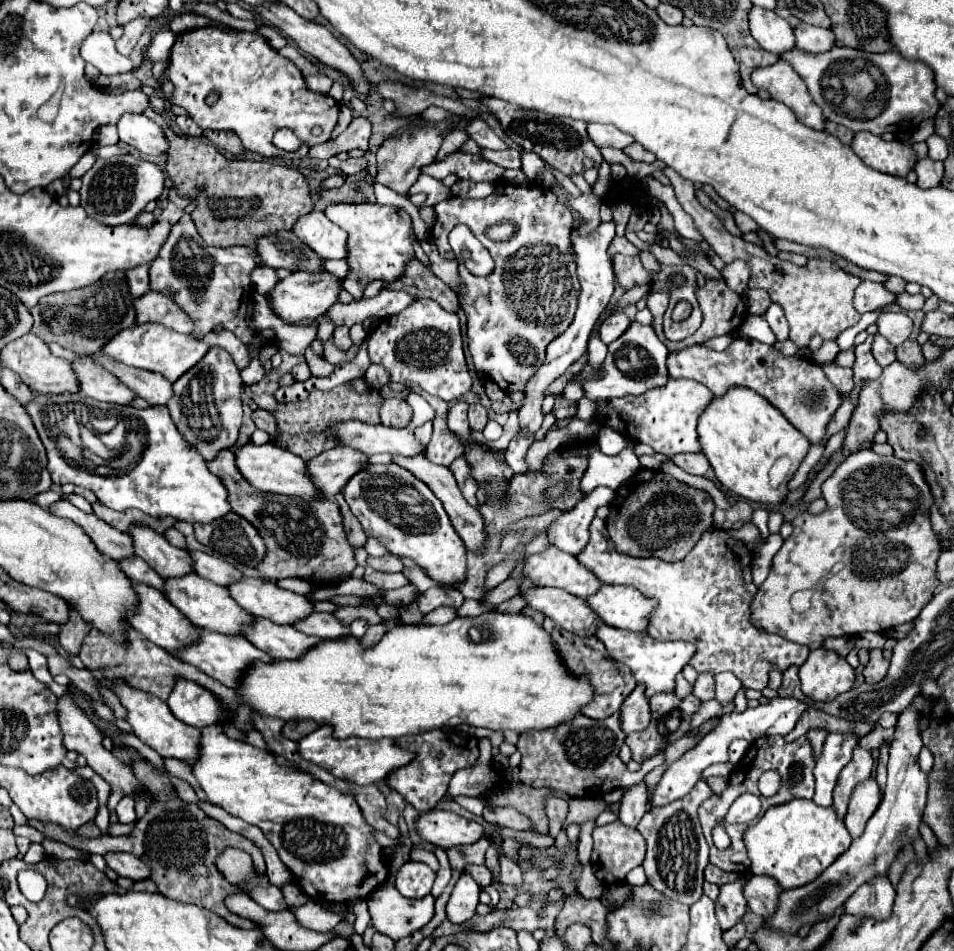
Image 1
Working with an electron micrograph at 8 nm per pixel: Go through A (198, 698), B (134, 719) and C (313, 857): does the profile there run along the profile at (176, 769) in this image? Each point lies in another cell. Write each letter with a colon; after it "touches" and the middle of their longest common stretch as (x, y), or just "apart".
A: apart
B: touches (177, 759)
C: touches (199, 784)

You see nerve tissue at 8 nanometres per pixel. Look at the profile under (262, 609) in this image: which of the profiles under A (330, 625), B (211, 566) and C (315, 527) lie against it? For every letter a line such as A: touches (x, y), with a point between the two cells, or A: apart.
A: touches (305, 619)
B: touches (236, 582)
C: touches (267, 580)

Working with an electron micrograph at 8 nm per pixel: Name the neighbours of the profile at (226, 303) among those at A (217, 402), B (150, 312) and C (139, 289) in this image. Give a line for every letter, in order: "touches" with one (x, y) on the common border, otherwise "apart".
A: touches (241, 377)
B: touches (178, 307)
C: touches (148, 277)

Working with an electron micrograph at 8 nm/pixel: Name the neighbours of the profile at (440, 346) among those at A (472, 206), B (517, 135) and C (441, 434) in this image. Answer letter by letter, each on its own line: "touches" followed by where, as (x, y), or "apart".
A: touches (465, 343)
B: apart
C: touches (427, 391)

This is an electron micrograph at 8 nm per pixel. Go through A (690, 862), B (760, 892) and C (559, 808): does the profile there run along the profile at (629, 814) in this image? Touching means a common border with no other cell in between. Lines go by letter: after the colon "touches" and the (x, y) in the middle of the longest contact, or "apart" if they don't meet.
A: touches (642, 817)
B: apart
C: apart

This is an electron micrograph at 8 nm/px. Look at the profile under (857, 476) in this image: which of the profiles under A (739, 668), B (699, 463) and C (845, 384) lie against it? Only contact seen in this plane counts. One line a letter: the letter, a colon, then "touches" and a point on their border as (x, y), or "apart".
A: touches (776, 634)
B: apart
C: apart

